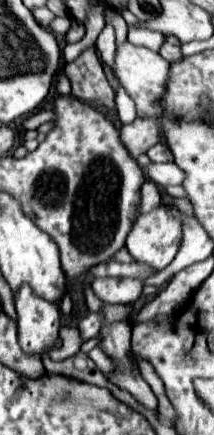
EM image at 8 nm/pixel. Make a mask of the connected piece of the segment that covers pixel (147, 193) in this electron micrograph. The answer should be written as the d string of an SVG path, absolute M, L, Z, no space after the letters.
M144 182L142 184L142 200L140 200L140 214L148 214L156 206L160 206L162 196L158 192L158 186L154 182Z

